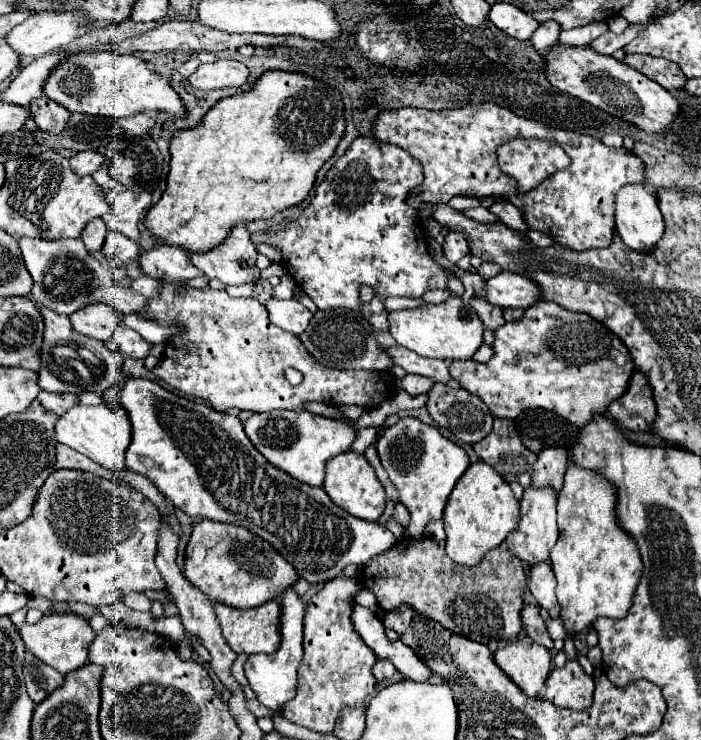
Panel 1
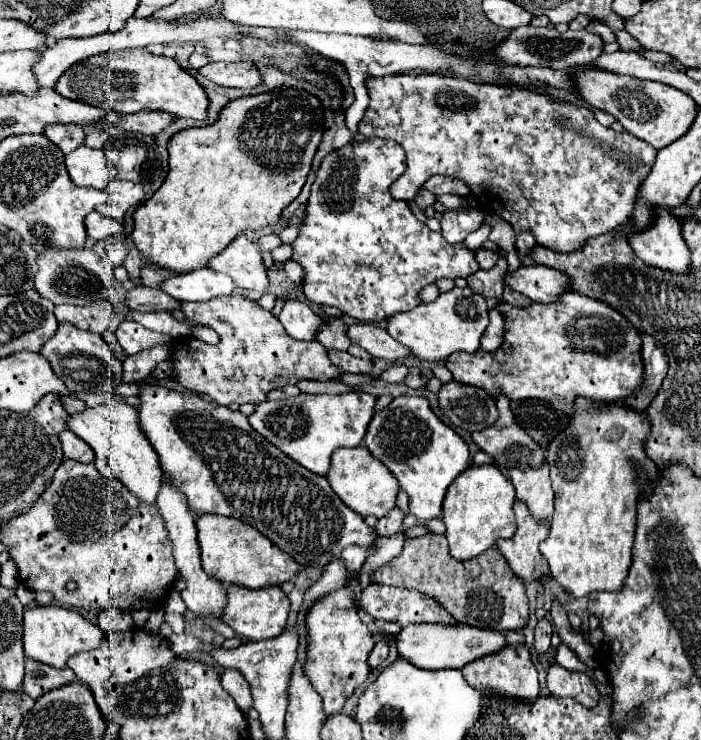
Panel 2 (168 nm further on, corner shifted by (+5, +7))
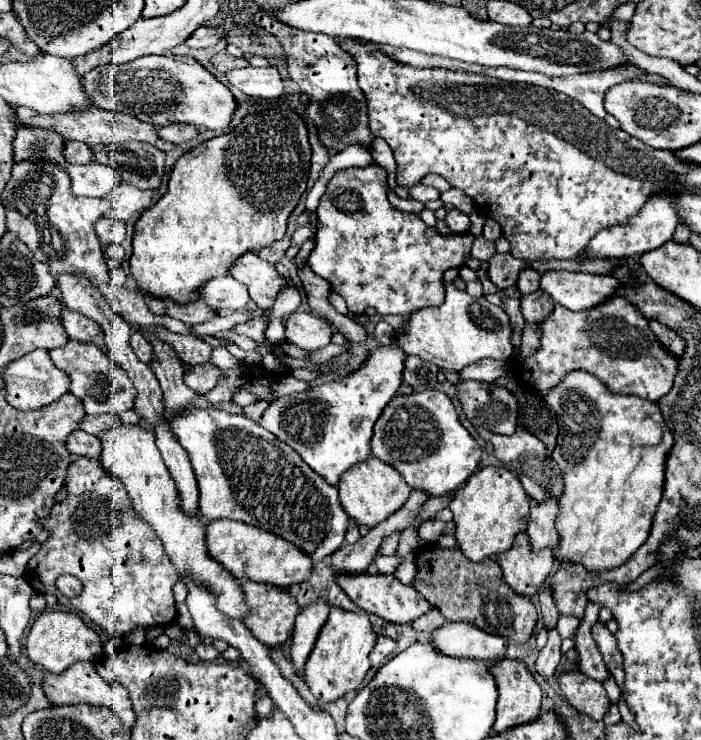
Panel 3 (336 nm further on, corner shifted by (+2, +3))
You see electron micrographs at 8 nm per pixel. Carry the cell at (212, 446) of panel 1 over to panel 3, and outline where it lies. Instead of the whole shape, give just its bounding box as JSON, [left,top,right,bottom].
[170,410,348,562]

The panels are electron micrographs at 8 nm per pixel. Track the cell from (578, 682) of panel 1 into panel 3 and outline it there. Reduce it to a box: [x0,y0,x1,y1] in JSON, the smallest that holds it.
[560,670,610,720]

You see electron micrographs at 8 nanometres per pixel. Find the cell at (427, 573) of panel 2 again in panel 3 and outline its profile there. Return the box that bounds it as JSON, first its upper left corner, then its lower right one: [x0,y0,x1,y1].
[414,546,536,644]

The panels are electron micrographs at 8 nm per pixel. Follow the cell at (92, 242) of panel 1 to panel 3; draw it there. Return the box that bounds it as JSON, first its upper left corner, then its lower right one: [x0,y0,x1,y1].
[96,216,126,244]

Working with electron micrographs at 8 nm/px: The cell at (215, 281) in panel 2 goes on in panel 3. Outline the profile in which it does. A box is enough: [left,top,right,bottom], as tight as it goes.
[202,276,250,310]

